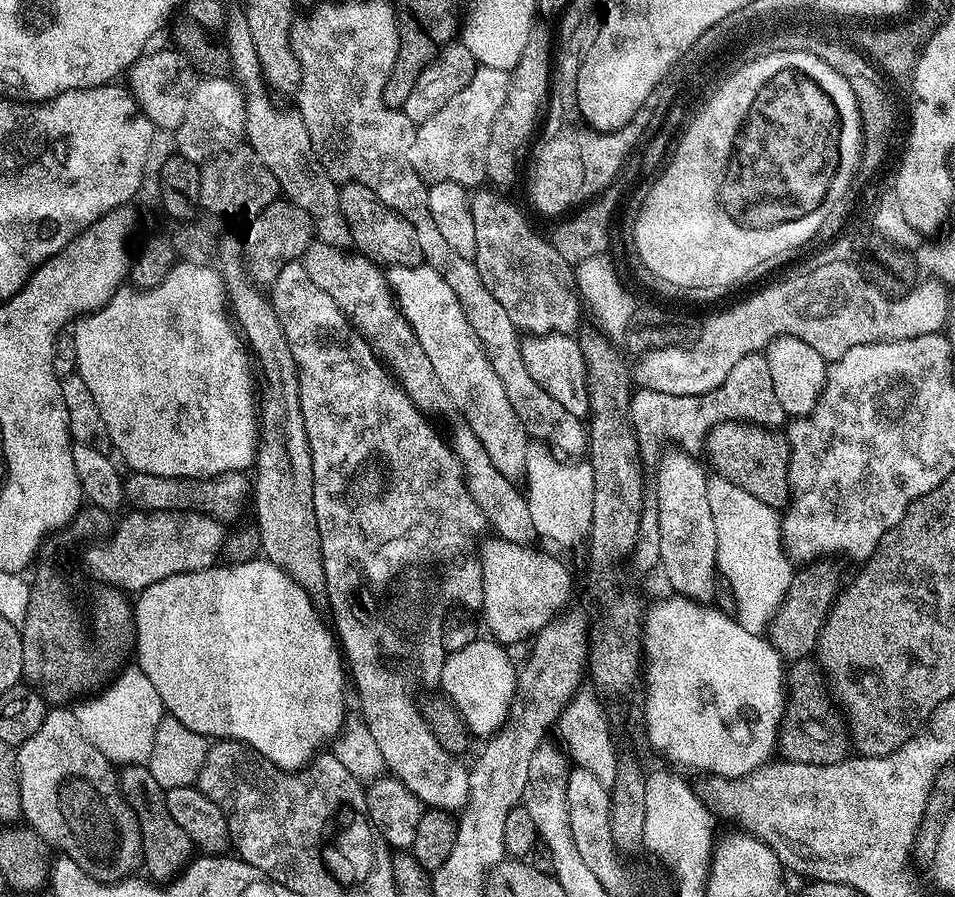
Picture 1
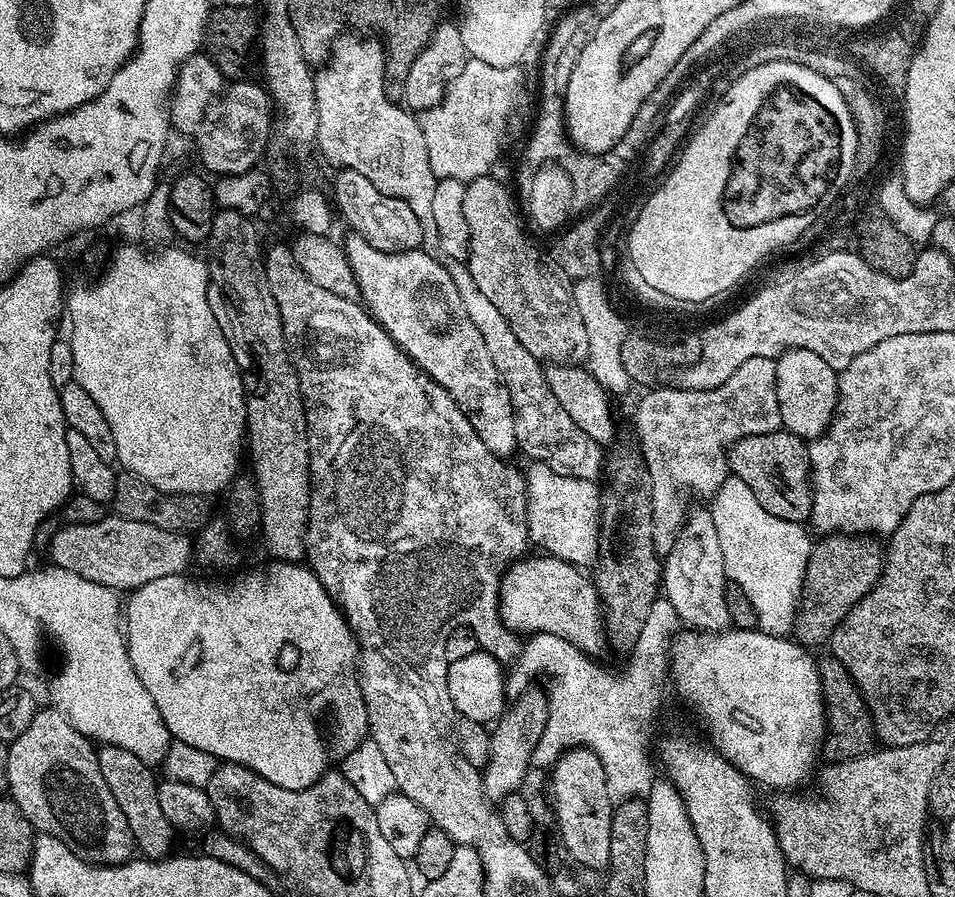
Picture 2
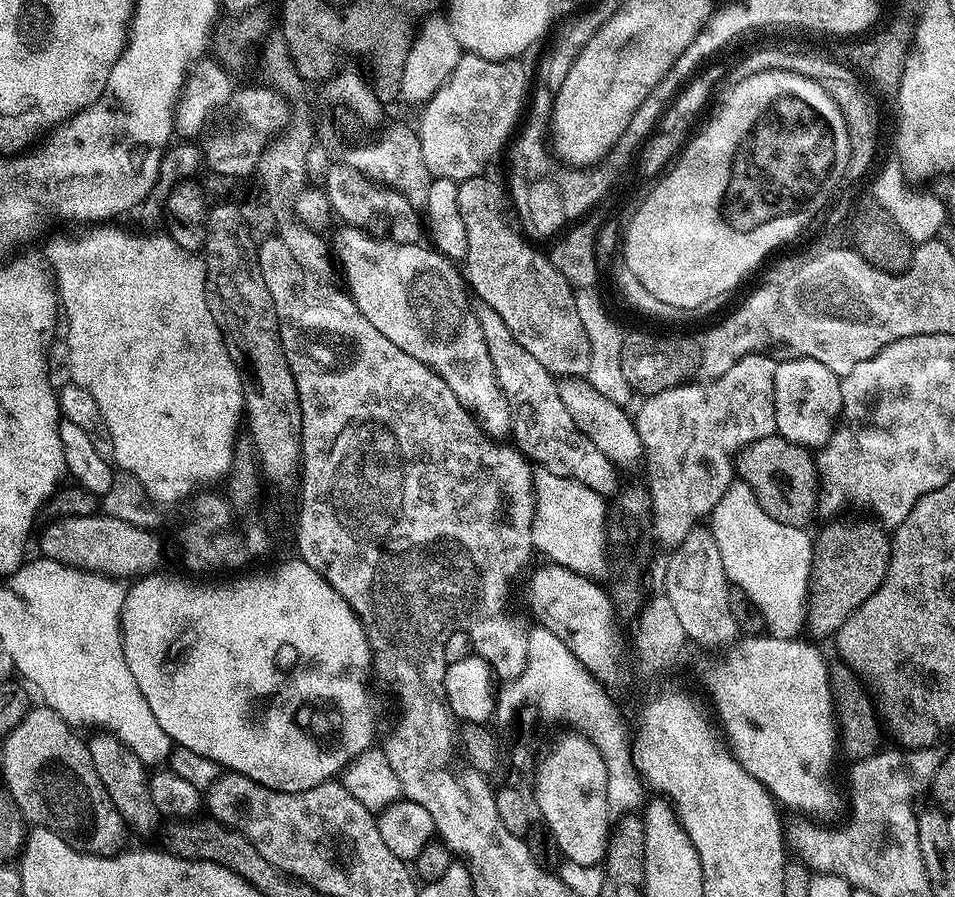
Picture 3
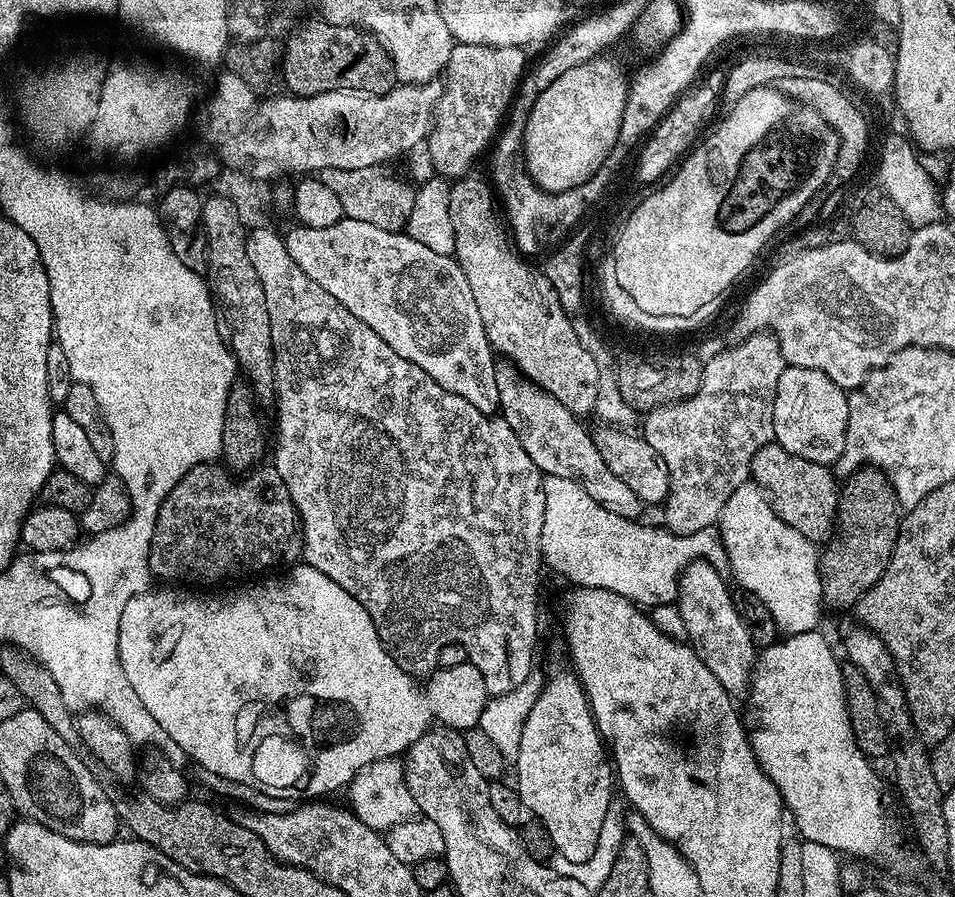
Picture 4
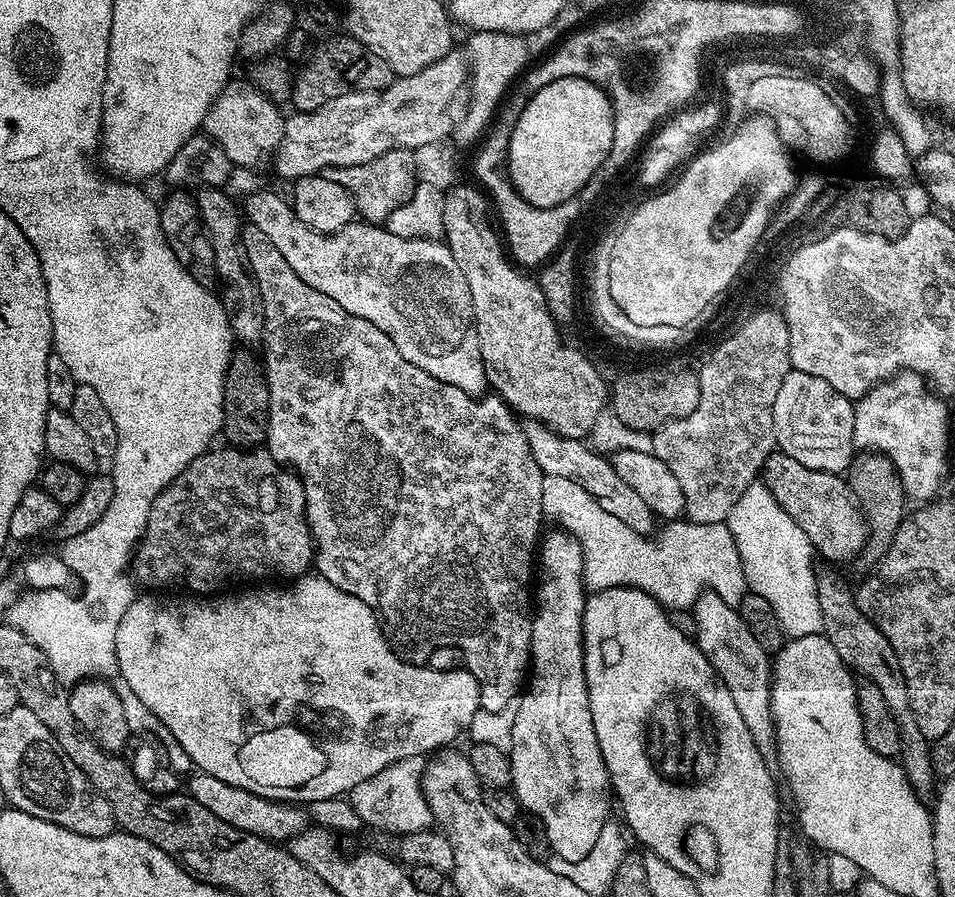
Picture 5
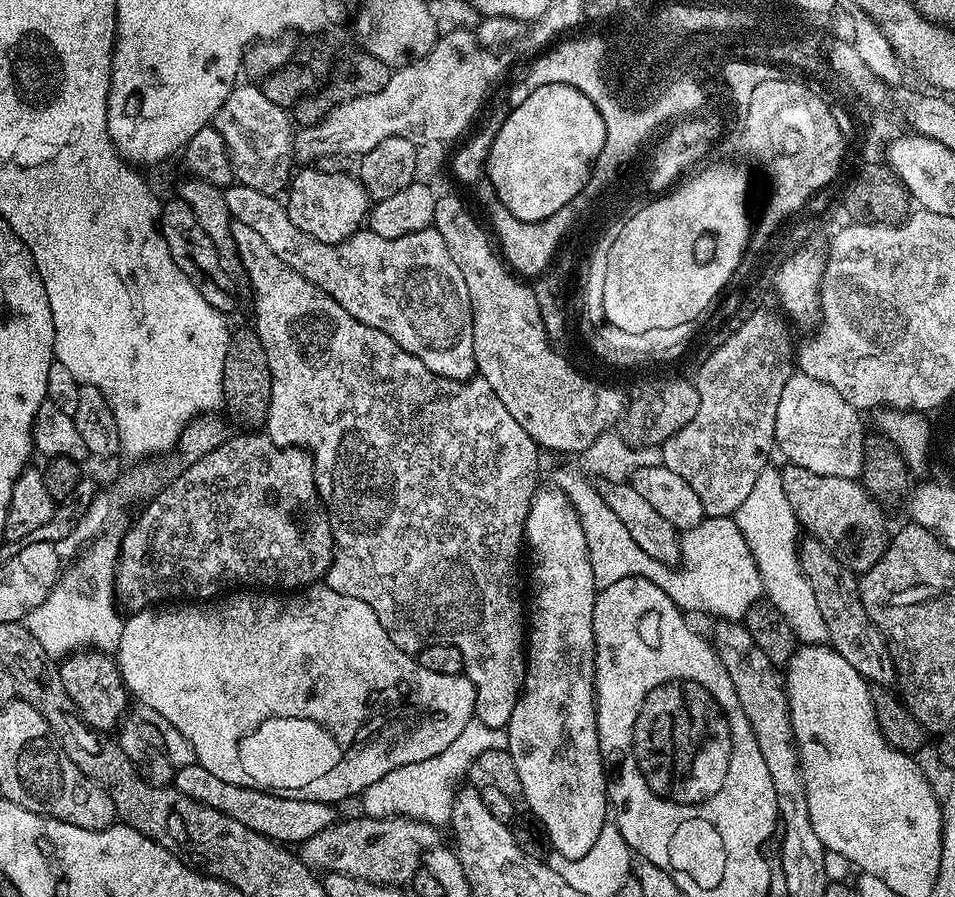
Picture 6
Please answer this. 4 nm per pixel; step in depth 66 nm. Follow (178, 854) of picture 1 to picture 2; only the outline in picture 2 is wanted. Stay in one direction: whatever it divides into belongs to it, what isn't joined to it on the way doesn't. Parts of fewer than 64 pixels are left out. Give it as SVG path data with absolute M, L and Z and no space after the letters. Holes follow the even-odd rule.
M103 745L97 751L98 770L102 770L102 779L110 786L110 794L114 794L114 802L118 802L122 814L126 814L126 822L132 831L132 839L141 857L149 860L163 860L173 851L172 843L178 837L177 829L162 814L162 806L158 803L157 777L152 777L153 769L142 762L130 750L122 750L122 746Z

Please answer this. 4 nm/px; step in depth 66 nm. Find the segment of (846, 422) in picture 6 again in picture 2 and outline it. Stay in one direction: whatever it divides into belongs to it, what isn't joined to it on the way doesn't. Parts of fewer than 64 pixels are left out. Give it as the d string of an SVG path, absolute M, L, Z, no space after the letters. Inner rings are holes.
M789 348L776 360L776 389L780 423L801 438L815 438L828 429L832 413L836 411L838 394L837 369L831 368L818 354L801 348Z

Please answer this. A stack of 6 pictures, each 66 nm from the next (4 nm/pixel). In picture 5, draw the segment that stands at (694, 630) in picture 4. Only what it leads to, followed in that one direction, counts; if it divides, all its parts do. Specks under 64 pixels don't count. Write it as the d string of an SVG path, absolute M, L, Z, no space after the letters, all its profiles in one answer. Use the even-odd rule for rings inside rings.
M711 590L700 593L690 609L692 620L696 623L694 639L696 645L706 654L710 666L718 678L730 690L734 706L741 711L742 722L754 740L754 746L769 767L776 764L776 727L772 714L772 660L764 652L750 632L750 626L740 616L733 605L722 602L718 594Z

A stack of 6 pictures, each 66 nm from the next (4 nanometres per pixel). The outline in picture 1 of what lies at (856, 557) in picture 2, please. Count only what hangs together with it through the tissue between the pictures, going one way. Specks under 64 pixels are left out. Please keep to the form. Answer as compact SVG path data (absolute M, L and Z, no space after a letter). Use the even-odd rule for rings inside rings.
M817 558L797 567L792 574L788 593L770 625L770 639L785 661L800 660L817 651L822 626L842 591L840 572L832 558Z

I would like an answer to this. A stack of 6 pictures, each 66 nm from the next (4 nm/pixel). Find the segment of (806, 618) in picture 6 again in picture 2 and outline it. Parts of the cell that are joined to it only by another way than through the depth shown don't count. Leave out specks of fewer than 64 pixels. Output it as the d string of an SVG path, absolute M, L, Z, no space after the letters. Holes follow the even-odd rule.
M729 475L712 497L710 508L722 549L724 575L743 590L757 615L757 631L787 637L795 627L805 568L812 540L804 526L780 519L763 509L746 482Z

